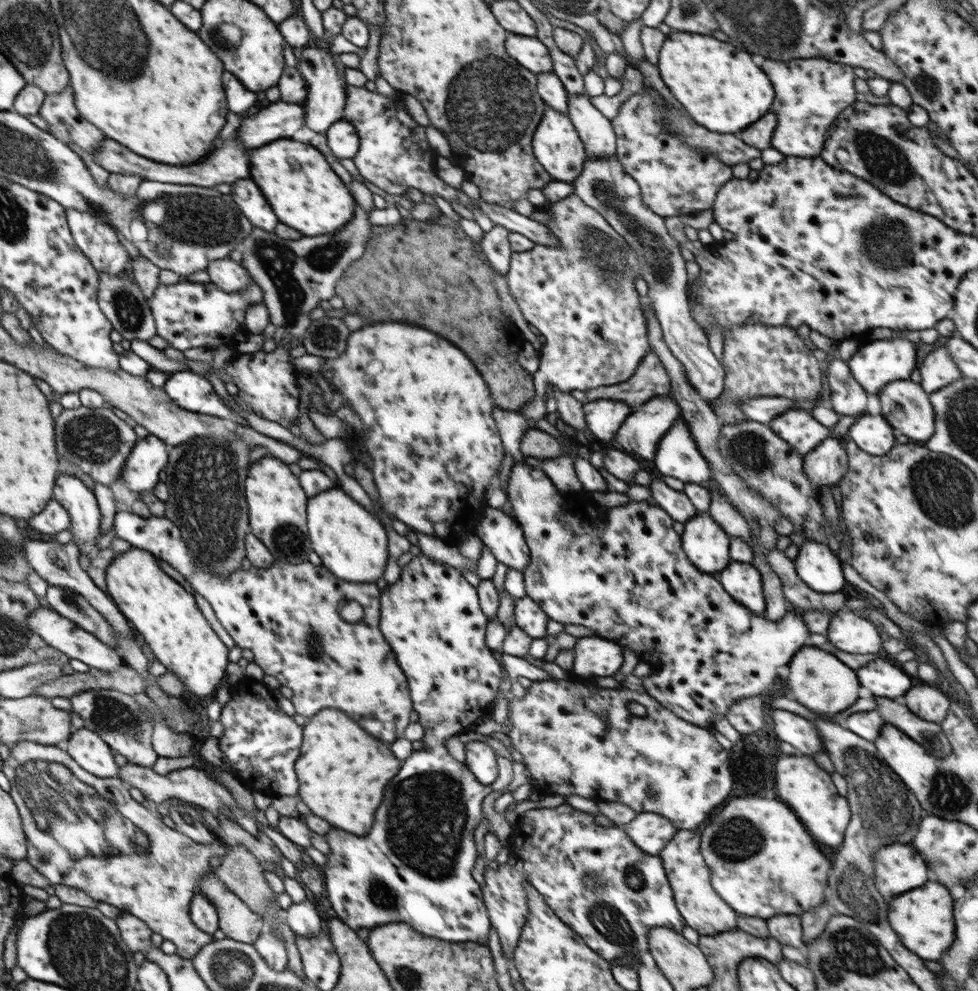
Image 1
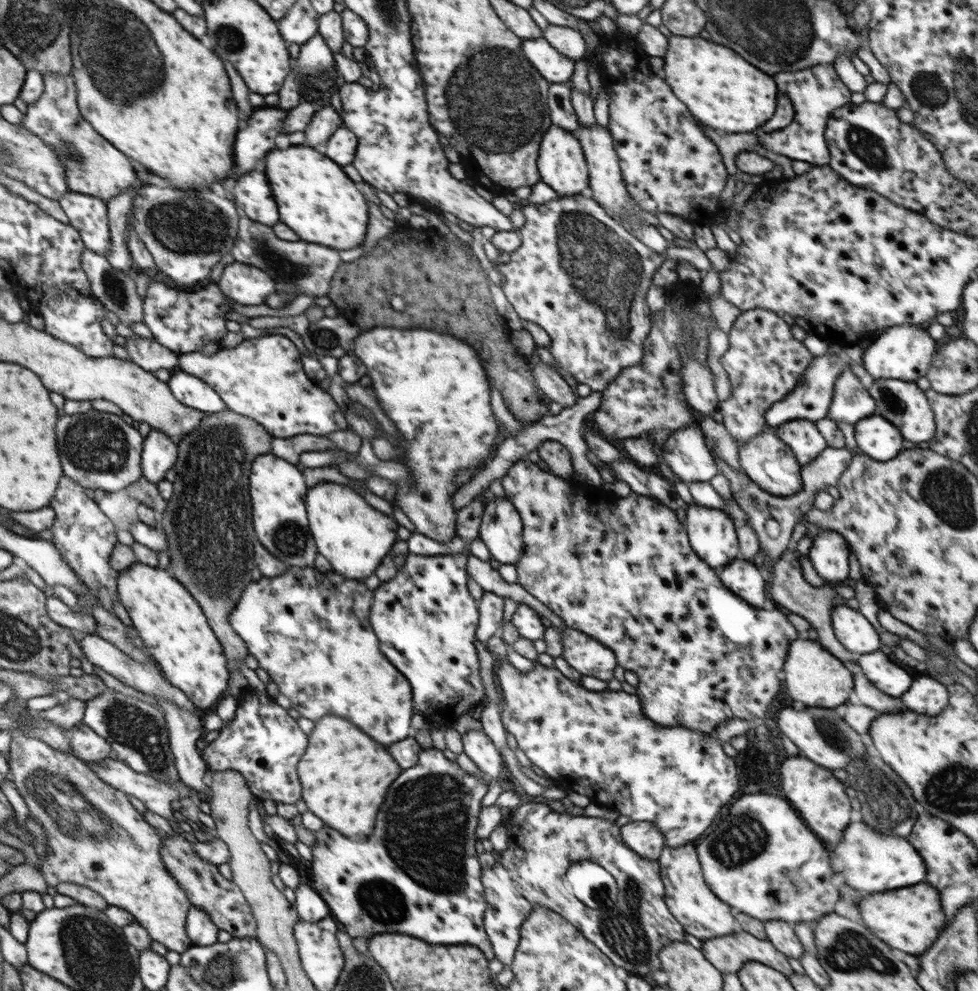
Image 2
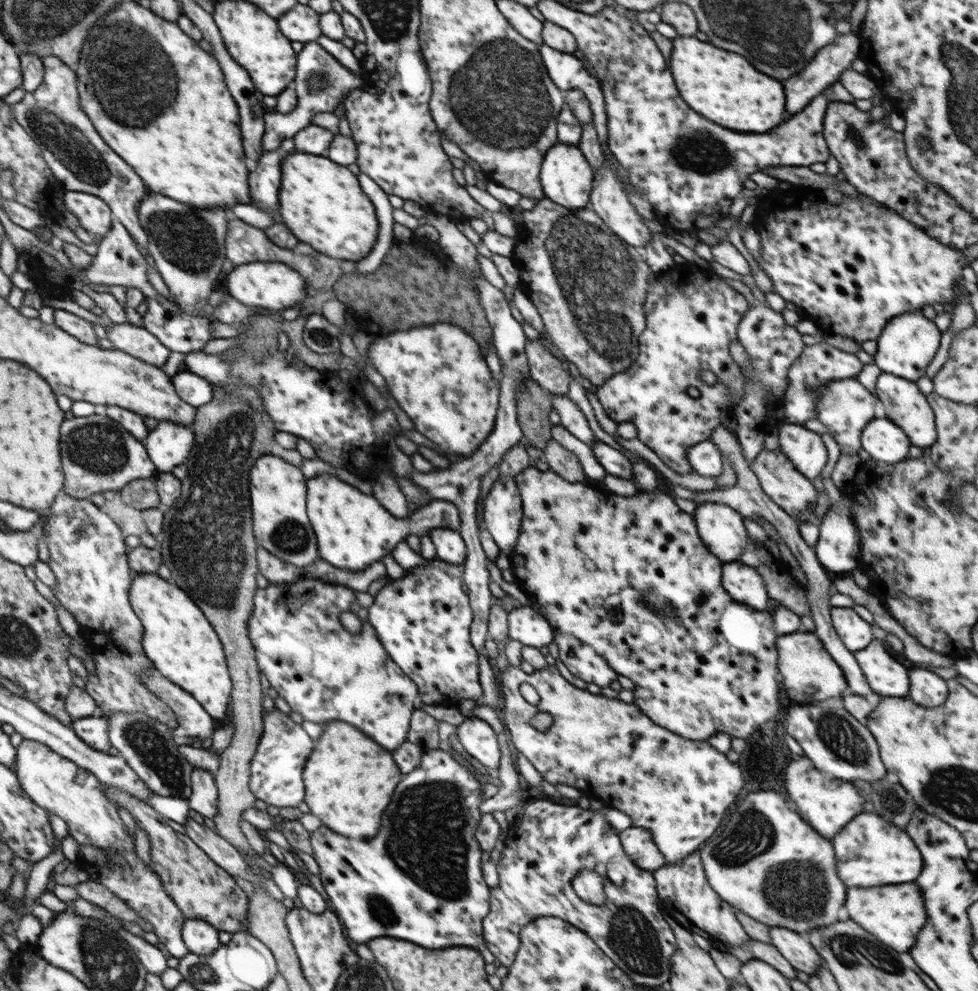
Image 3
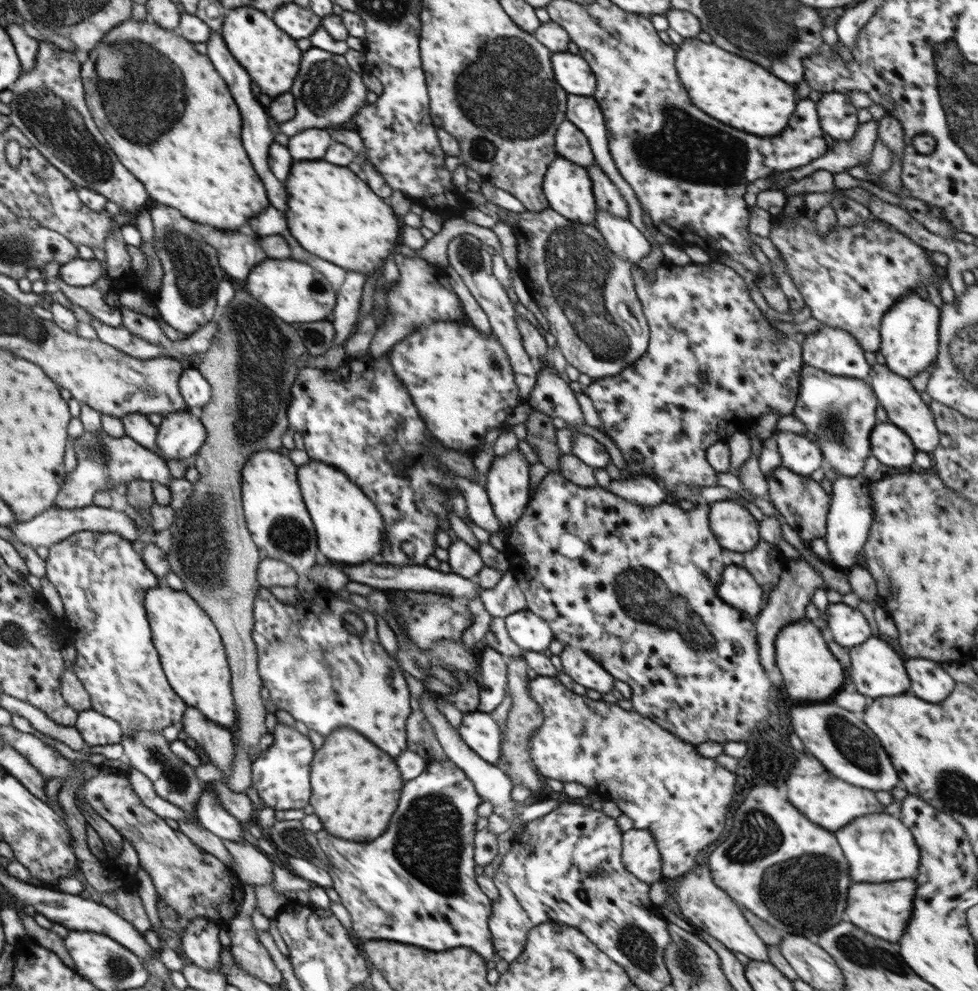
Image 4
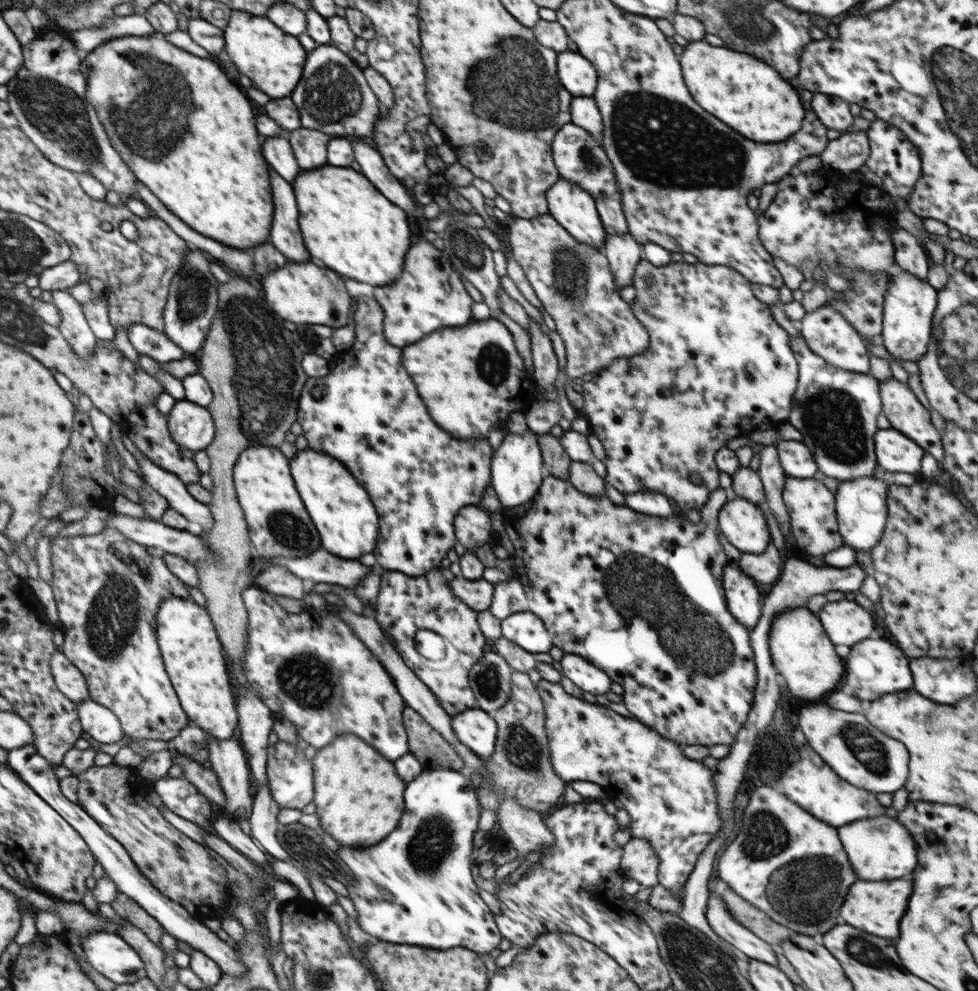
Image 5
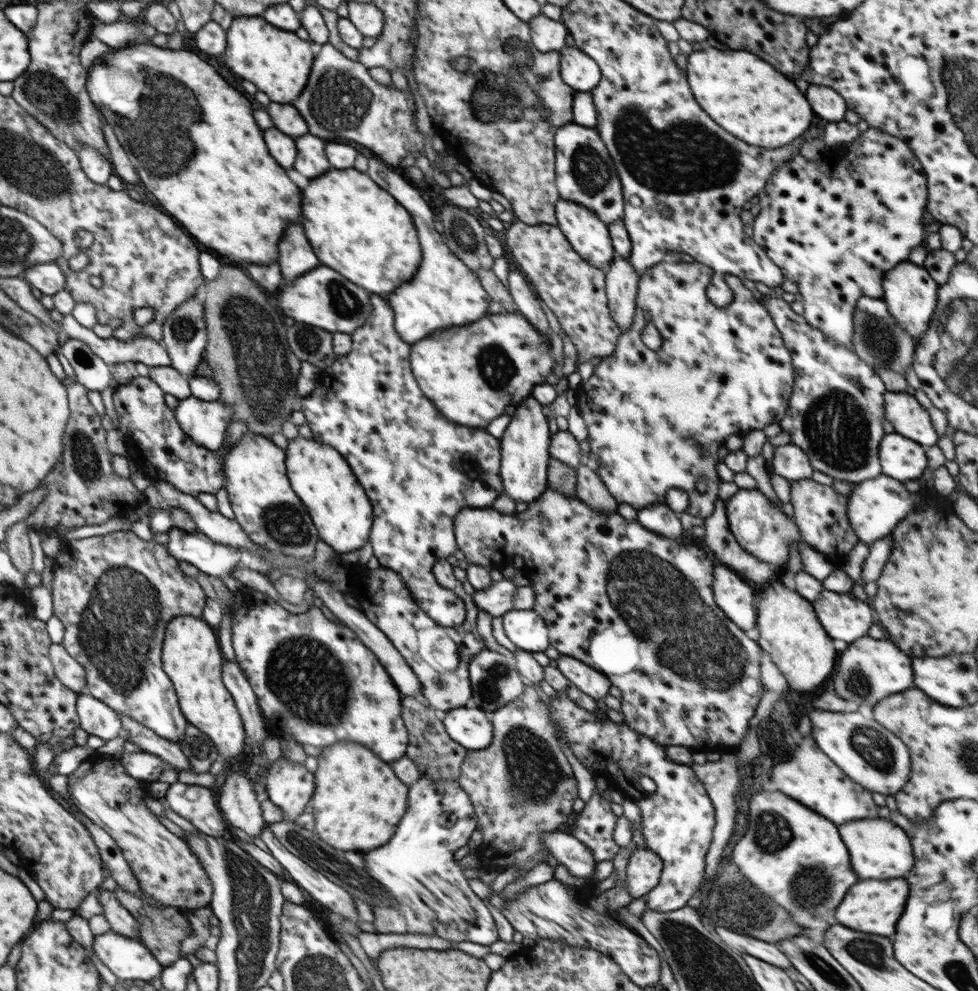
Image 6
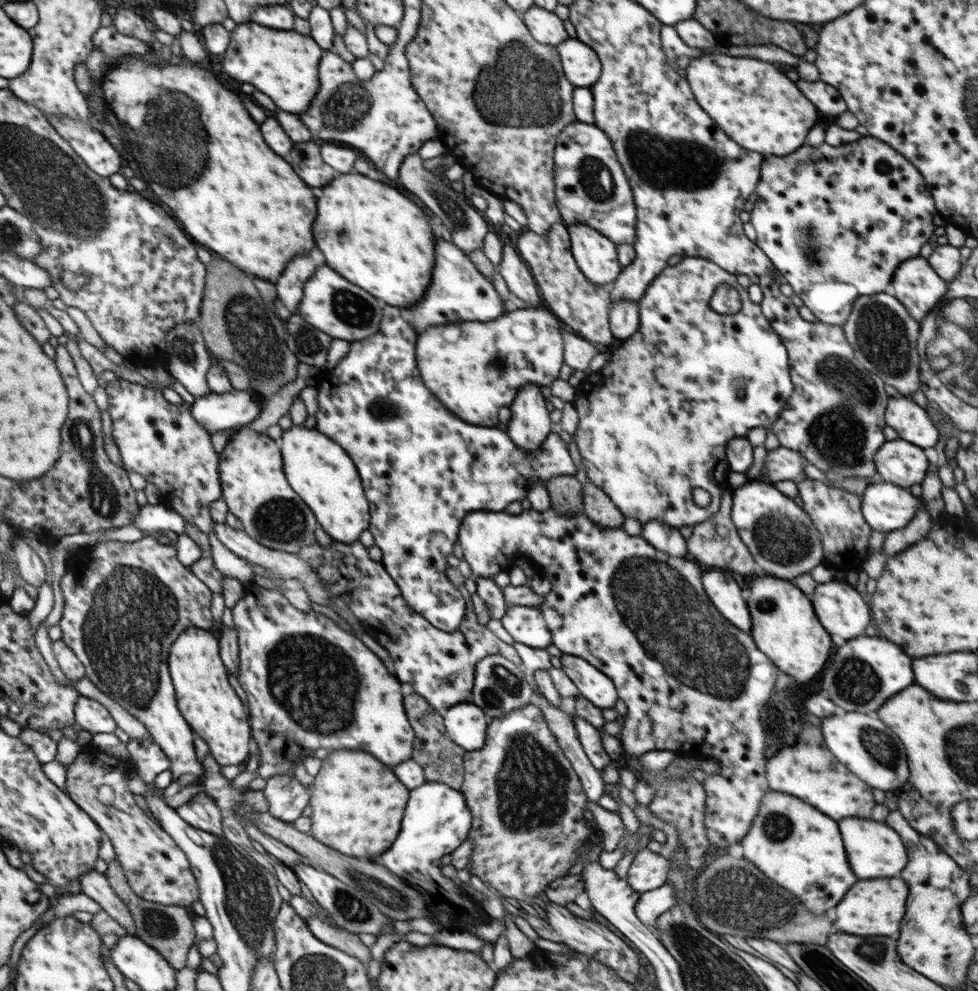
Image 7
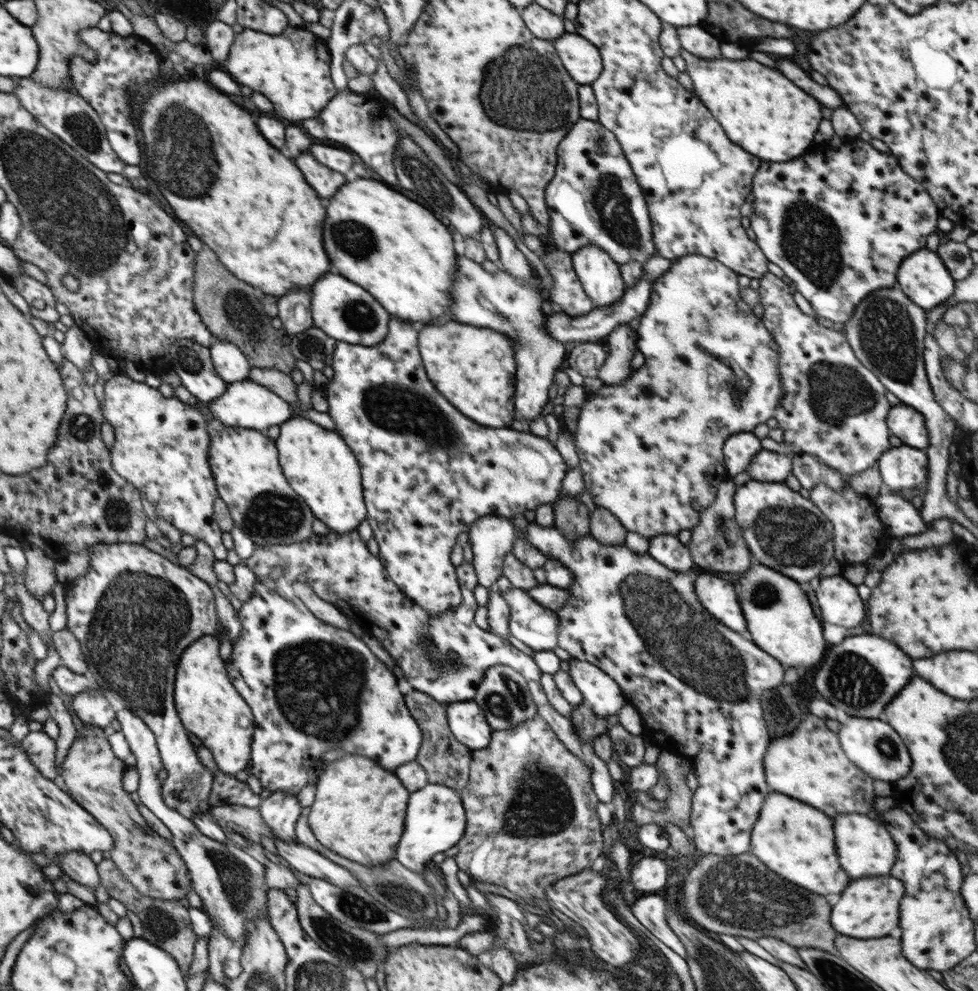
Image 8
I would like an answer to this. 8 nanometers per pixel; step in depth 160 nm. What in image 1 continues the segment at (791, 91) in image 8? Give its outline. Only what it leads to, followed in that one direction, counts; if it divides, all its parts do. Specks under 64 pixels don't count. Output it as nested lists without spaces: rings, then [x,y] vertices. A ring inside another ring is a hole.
[[[672,30],[662,43],[657,66],[662,80],[670,88],[670,92],[676,96],[676,100],[690,112],[690,116],[700,126],[704,126],[712,132],[720,132],[720,134],[736,132],[737,134],[738,130],[744,130],[748,124],[752,124],[760,116],[764,116],[774,102],[772,84],[770,84],[768,76],[754,64],[752,56],[748,52],[738,50],[732,44],[720,42],[710,36]]]

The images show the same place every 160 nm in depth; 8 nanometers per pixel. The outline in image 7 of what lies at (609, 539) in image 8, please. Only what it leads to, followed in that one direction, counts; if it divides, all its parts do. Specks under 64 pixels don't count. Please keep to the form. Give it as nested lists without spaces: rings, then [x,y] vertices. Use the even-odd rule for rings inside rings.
[[[591,480],[583,486],[583,512],[601,528],[621,528],[625,516],[612,499]]]

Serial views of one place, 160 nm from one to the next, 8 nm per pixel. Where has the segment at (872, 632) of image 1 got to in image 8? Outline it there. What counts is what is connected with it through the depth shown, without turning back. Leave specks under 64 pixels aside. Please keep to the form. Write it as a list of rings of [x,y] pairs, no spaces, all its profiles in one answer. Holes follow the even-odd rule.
[[[841,574],[818,580],[815,593],[822,621],[844,628],[854,628],[866,621],[866,608],[856,585]]]

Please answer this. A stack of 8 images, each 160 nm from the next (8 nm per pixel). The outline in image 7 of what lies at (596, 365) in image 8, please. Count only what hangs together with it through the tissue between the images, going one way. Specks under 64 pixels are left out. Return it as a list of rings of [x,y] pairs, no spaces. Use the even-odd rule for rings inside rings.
[[[568,329],[562,330],[563,353],[562,363],[572,370],[585,371],[592,359],[599,354],[594,343],[573,334]]]

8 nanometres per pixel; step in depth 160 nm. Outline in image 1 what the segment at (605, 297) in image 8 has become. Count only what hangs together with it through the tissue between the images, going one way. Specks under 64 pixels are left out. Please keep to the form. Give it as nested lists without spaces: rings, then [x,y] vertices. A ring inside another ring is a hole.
[[[546,105],[544,116],[534,131],[531,143],[537,161],[550,173],[554,181],[573,183],[581,175],[588,156],[568,115],[560,114]]]

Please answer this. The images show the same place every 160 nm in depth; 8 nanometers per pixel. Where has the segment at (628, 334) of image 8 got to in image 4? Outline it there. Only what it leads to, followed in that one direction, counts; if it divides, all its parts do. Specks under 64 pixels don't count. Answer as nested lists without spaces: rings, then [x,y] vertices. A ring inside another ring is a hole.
[[[598,206],[594,225],[616,256],[637,264],[650,254],[649,240],[628,218],[618,218]]]

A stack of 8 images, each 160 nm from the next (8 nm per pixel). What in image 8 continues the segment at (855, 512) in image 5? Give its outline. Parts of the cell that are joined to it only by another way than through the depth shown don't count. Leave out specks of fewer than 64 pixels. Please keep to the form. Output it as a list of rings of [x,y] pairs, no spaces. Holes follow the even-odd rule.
[[[885,490],[873,502],[879,519],[892,537],[914,536],[927,531],[927,524],[920,516],[919,510],[908,498]]]

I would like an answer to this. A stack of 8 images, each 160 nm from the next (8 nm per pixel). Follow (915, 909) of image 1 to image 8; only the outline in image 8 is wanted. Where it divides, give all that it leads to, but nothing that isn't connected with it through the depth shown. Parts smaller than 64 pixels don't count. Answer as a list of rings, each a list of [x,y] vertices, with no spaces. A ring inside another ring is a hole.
[[[874,876],[862,878],[848,884],[840,894],[838,904],[832,906],[832,928],[844,932],[844,936],[854,938],[880,938],[888,936],[898,926],[898,902],[904,896],[904,885],[901,880],[892,876]]]

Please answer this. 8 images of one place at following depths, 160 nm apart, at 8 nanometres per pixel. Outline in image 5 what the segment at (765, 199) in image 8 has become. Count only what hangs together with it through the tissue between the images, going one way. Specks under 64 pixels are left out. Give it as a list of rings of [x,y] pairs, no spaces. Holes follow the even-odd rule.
[[[877,118],[866,131],[870,156],[860,168],[849,172],[843,178],[848,184],[844,184],[842,188],[827,184],[826,177],[816,171],[801,173],[794,170],[776,183],[776,195],[766,211],[757,219],[757,235],[766,252],[771,256],[782,258],[788,264],[796,266],[798,270],[809,260],[818,266],[826,264],[833,272],[835,268],[840,268],[841,276],[847,280],[851,280],[861,270],[876,274],[897,267],[896,249],[886,230],[893,222],[897,223],[897,212],[905,207],[909,208],[909,196],[921,175],[921,156],[907,136],[888,122]],[[826,303],[820,308],[816,308],[813,313],[806,313],[798,325],[798,329],[806,339],[810,350],[816,356],[824,358],[826,363],[844,370],[870,374],[870,353],[867,346],[858,332],[840,316],[840,311],[831,304]]]

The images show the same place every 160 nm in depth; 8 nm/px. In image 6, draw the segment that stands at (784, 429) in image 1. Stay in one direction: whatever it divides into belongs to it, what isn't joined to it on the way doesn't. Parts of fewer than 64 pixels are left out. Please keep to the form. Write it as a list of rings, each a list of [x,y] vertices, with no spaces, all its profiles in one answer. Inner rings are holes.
[[[791,442],[775,448],[769,468],[789,481],[812,479],[814,472],[807,452]]]

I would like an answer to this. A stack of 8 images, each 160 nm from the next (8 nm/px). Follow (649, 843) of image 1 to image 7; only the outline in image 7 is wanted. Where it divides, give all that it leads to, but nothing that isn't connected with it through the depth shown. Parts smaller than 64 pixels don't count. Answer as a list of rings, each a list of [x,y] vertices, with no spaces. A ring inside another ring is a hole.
[[[648,848],[637,851],[634,860],[627,869],[625,881],[632,890],[642,894],[660,888],[668,880],[671,863]]]

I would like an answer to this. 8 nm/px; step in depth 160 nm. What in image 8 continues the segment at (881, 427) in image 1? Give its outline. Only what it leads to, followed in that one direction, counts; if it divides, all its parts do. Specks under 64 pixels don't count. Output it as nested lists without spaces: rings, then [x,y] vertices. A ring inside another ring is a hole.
[[[908,445],[891,447],[877,462],[886,490],[906,491],[925,486],[928,476],[929,460],[923,449]]]

